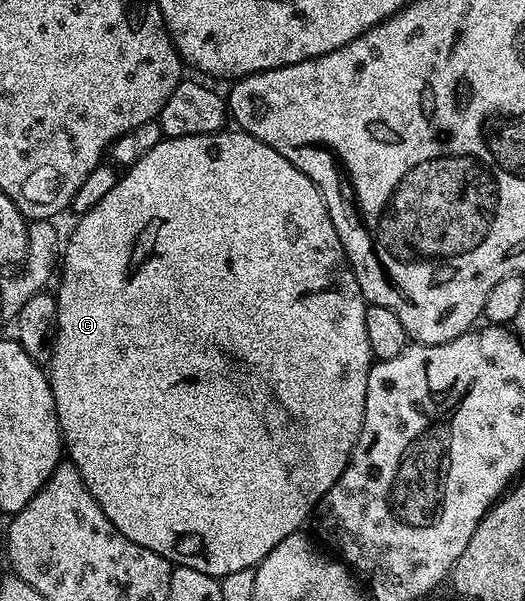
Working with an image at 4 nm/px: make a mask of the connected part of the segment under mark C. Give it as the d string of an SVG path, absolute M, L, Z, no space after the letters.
M222 131L208 133L207 135L187 135L186 137L165 137L158 145L151 147L137 160L134 165L128 166L118 176L115 187L91 207L91 211L80 214L76 218L77 226L69 237L69 242L64 242L63 256L59 261L59 277L61 282L55 288L57 299L57 332L53 334L53 348L47 362L47 376L49 386L55 399L57 422L61 428L61 440L68 460L79 471L87 491L99 503L103 515L117 530L131 543L139 543L139 547L147 547L147 551L155 551L160 557L174 566L182 565L201 571L205 575L218 579L231 575L234 571L252 569L261 564L261 560L271 552L276 545L287 535L298 532L305 520L314 516L315 510L322 499L331 491L331 487L343 475L347 463L353 454L355 443L361 434L363 419L365 418L365 400L367 399L367 375L369 369L375 364L371 347L367 343L367 319L365 310L367 302L361 293L359 283L353 274L353 268L345 258L343 247L339 243L339 235L335 235L335 227L331 223L331 215L327 211L327 203L318 191L317 184L307 172L300 173L294 162L289 161L279 151L275 151L267 143L255 139L250 133L244 131Z

